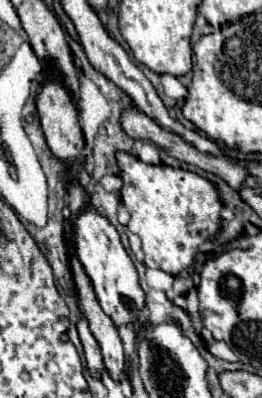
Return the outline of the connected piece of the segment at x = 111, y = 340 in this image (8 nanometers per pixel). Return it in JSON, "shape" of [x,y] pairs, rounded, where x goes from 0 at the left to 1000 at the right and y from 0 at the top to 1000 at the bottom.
{"shape":[[[271,638],[263,658],[279,673],[279,704],[286,704],[286,724],[294,724],[294,739],[309,754],[309,774],[317,774],[309,784],[332,799],[340,824],[393,879],[393,915],[431,955],[469,955],[492,945],[492,935],[477,930],[477,884],[469,884],[469,859],[454,849],[454,834],[447,834],[431,804],[416,804],[416,794],[378,769],[378,759],[355,739],[347,704],[324,688],[302,653]]]}

